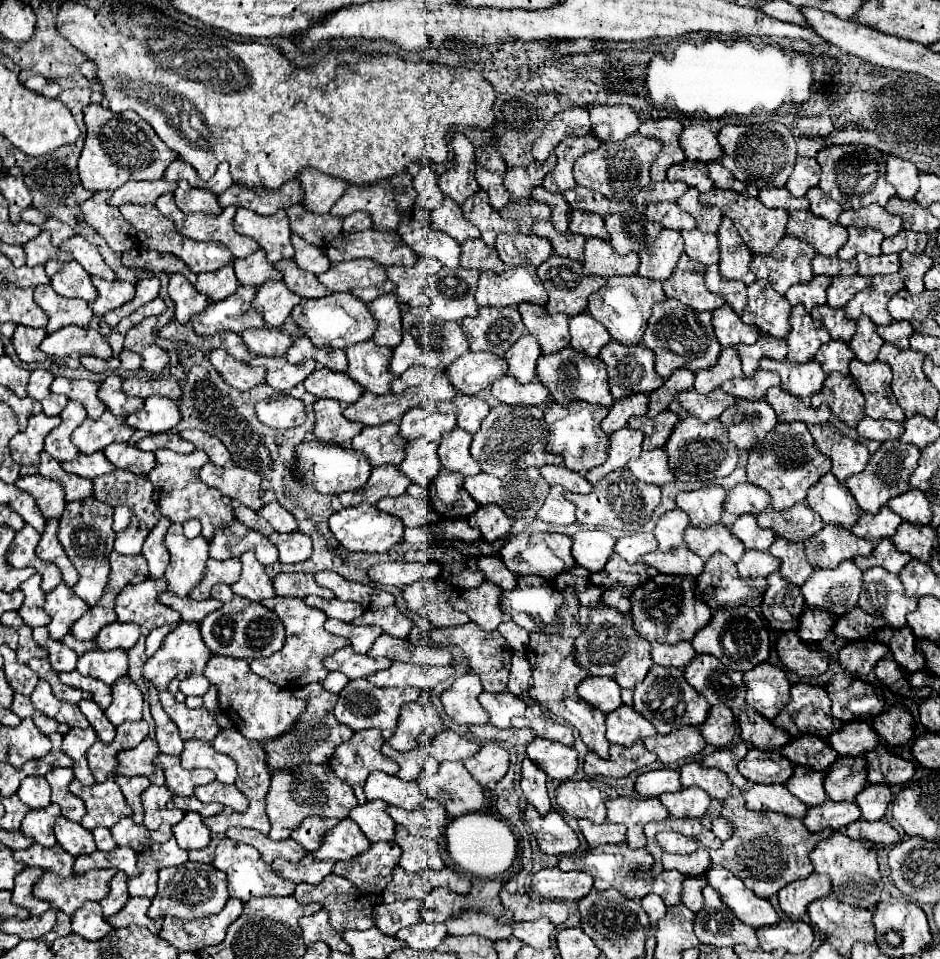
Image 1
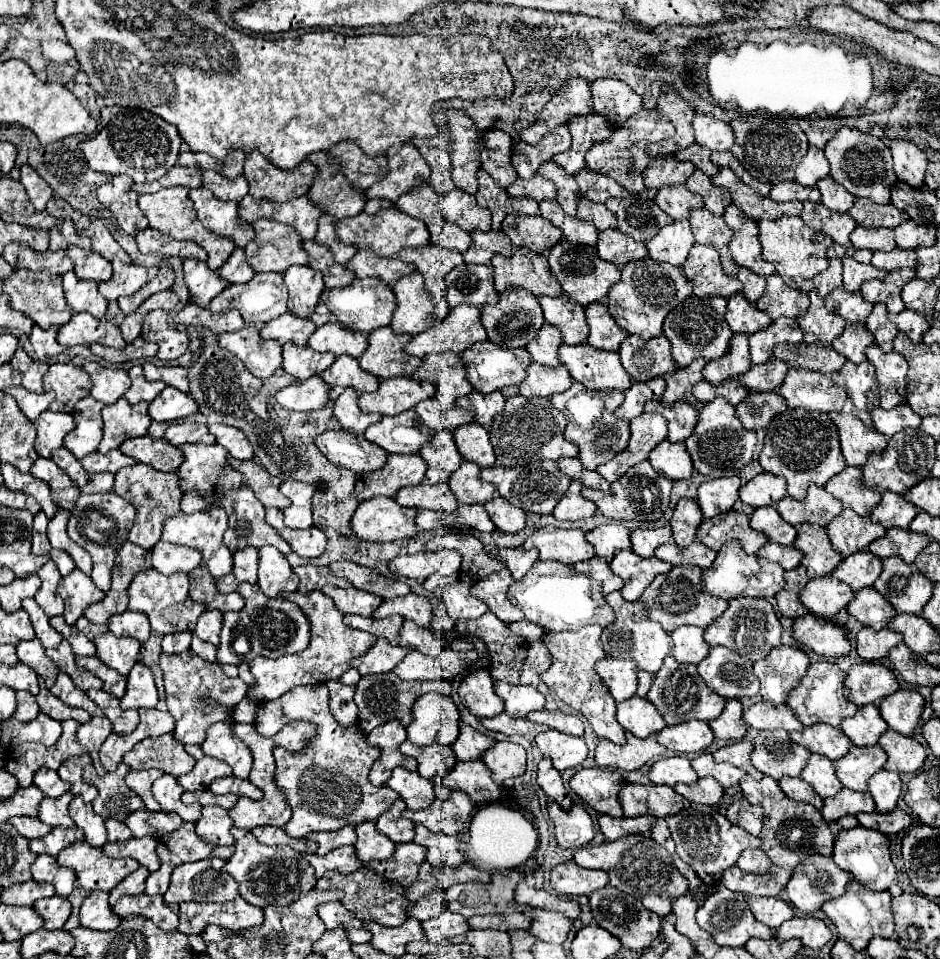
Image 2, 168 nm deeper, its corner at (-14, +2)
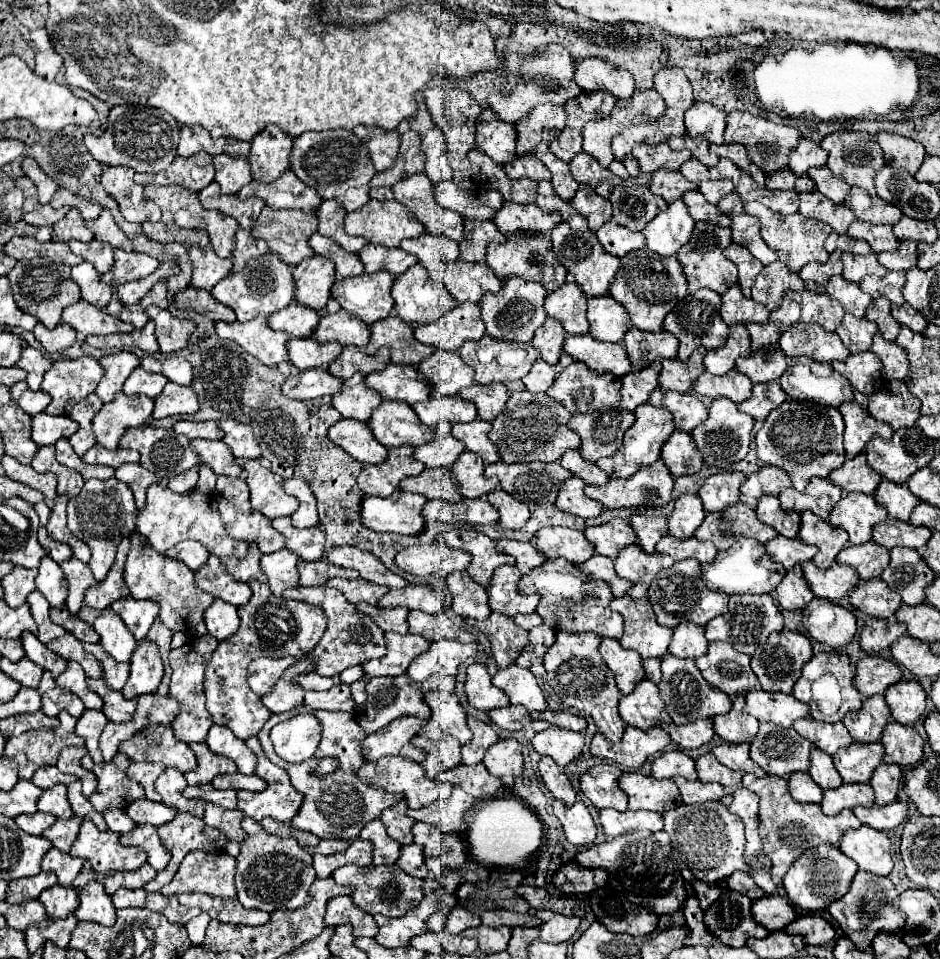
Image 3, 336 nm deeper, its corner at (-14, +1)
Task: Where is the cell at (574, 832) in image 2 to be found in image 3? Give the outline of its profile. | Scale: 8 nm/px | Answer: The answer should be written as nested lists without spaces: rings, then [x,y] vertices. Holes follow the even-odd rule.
[[[555,800],[553,812],[561,820],[569,842],[585,846],[595,840],[595,822],[593,822],[587,806],[581,800],[577,800],[571,808],[567,808],[561,800]]]

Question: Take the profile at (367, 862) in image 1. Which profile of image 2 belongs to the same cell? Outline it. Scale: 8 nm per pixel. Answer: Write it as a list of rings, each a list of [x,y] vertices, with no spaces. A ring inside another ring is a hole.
[[[399,843],[395,845],[395,853],[387,861],[371,861],[367,867],[383,873],[387,879],[395,881],[401,887],[409,887],[417,879],[417,871],[425,861],[425,849],[415,843]]]

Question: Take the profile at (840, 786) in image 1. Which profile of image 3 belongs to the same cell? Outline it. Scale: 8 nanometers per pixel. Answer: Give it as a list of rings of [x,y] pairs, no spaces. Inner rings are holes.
[[[857,744],[839,750],[839,754],[833,756],[835,768],[841,774],[843,782],[869,782],[873,770],[883,760],[883,744]]]

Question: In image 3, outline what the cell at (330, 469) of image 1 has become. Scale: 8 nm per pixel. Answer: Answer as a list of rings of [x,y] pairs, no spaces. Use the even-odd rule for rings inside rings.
[[[341,418],[329,428],[331,442],[341,446],[347,454],[357,458],[361,464],[379,464],[387,458],[387,448],[375,442],[369,422],[355,418]]]

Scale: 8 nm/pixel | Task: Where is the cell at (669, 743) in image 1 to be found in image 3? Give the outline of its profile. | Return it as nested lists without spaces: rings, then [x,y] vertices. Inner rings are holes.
[[[711,718],[695,720],[695,722],[689,722],[685,726],[675,726],[673,722],[669,722],[669,724],[661,724],[661,728],[667,730],[667,734],[677,744],[679,750],[699,748],[699,746],[707,744],[713,738],[713,734],[715,734]]]

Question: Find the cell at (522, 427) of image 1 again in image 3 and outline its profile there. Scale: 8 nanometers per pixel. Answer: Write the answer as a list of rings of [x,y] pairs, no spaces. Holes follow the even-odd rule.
[[[529,390],[513,392],[511,398],[507,400],[507,406],[503,412],[493,420],[493,430],[491,430],[491,442],[499,448],[501,460],[505,462],[555,462],[563,456],[567,448],[579,448],[581,438],[567,428],[567,420],[571,418],[571,412],[567,412],[559,402],[549,398],[547,394],[533,394]]]

